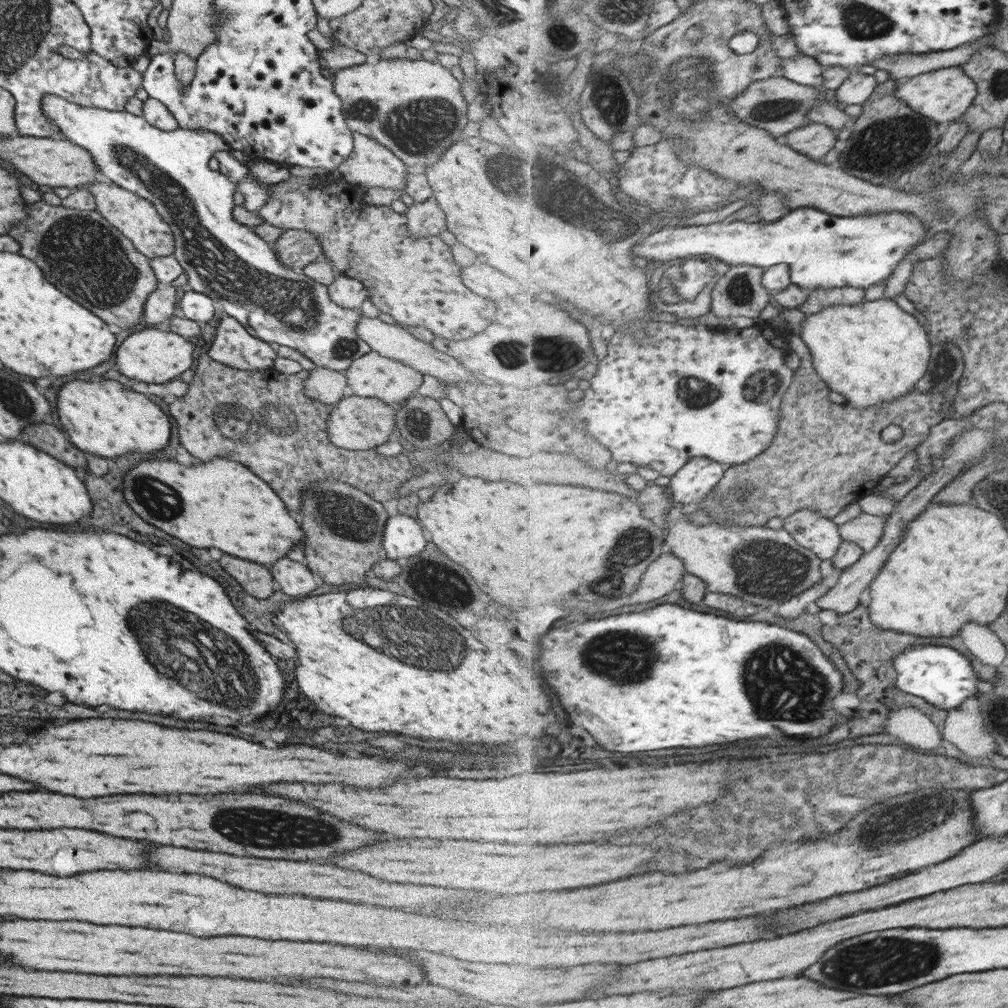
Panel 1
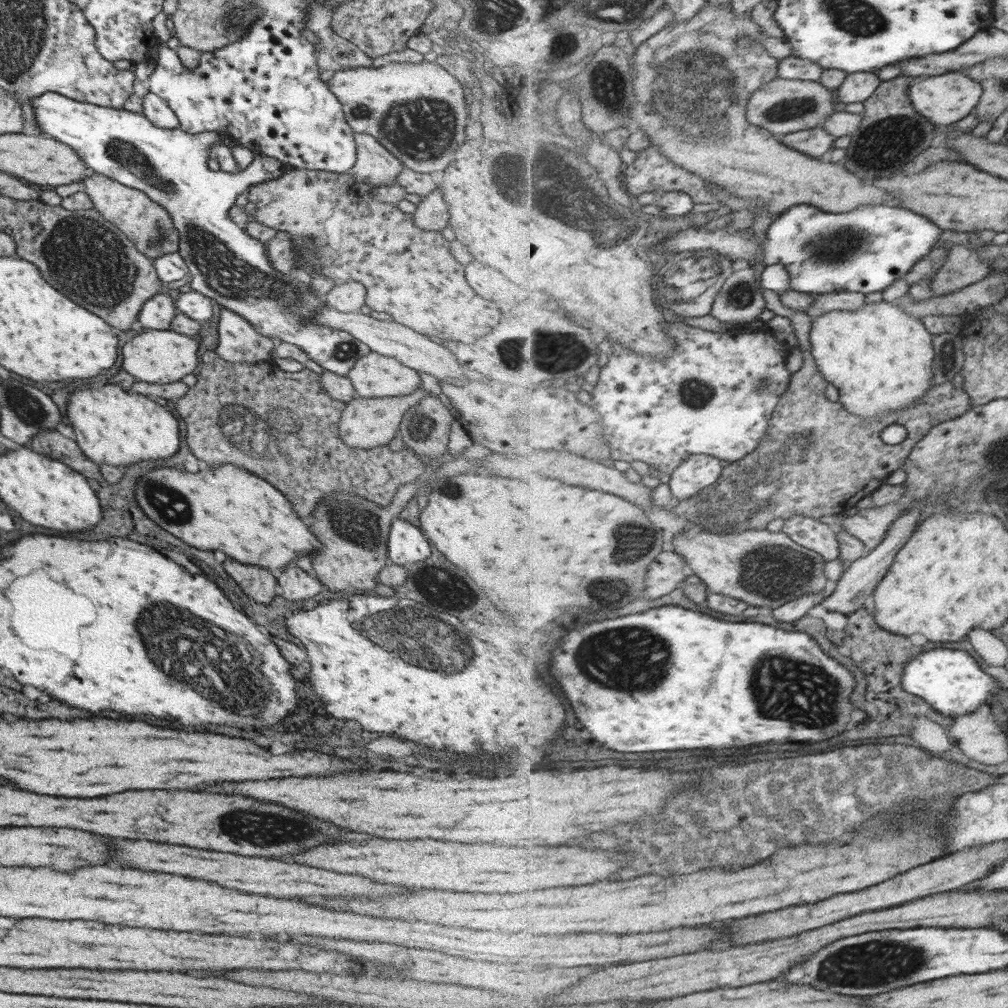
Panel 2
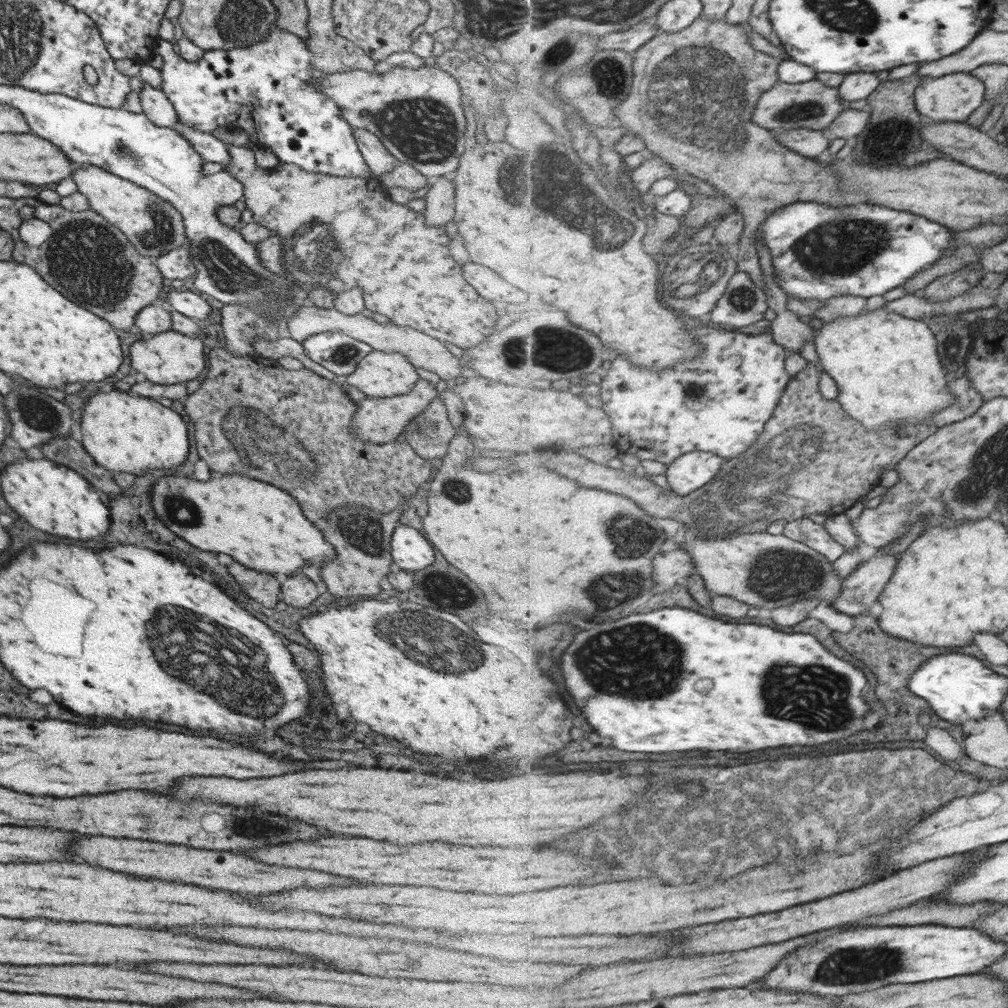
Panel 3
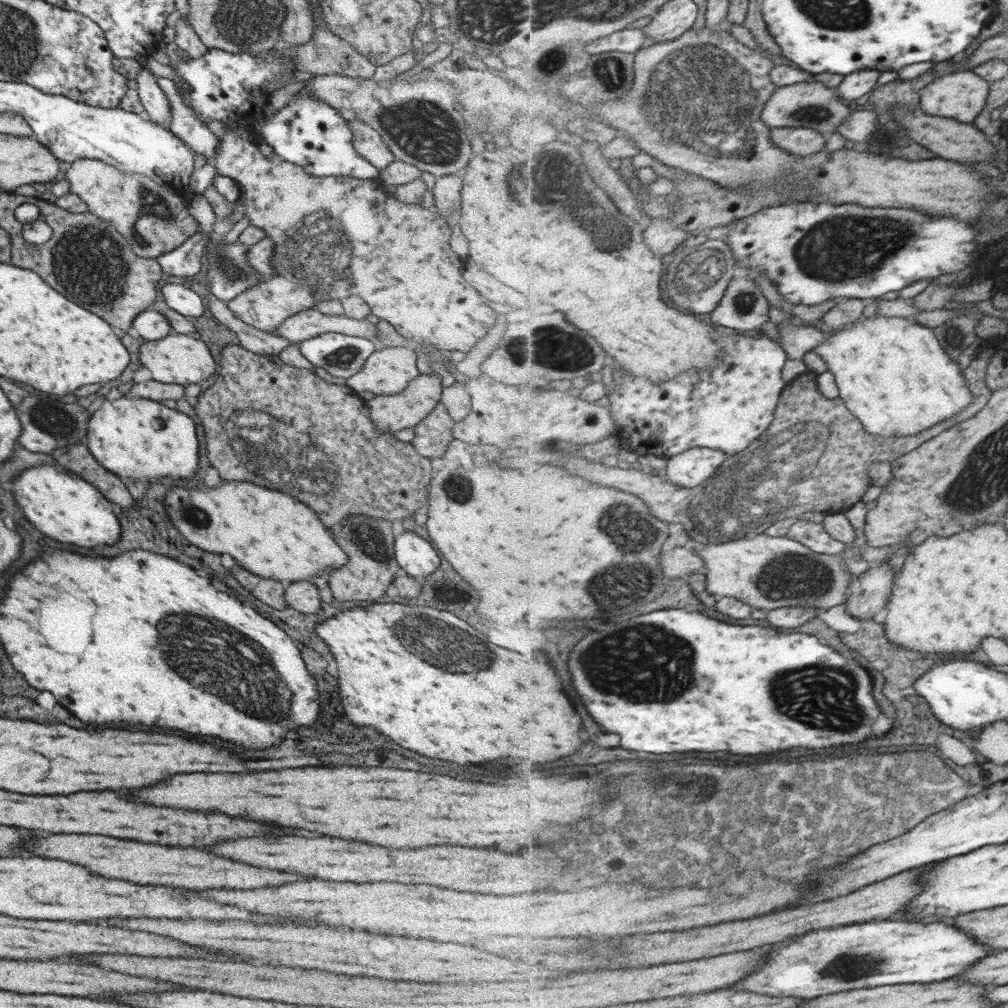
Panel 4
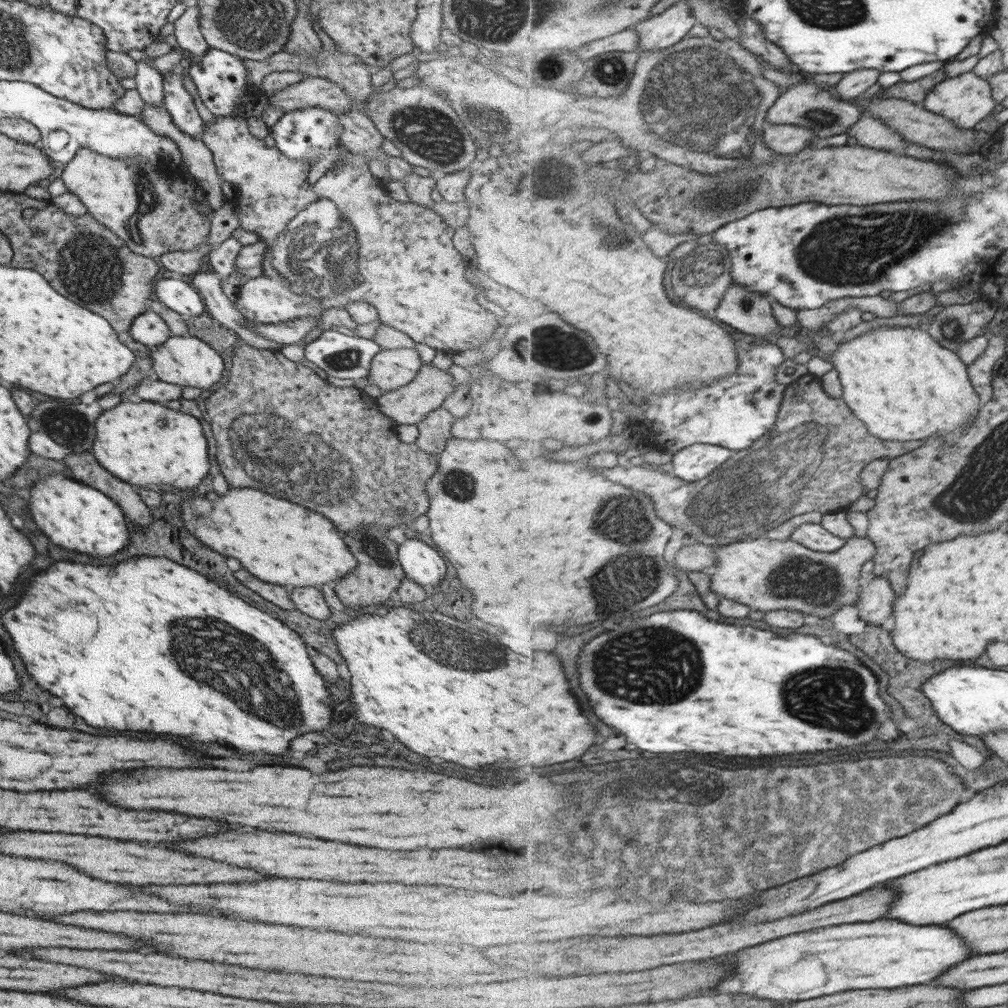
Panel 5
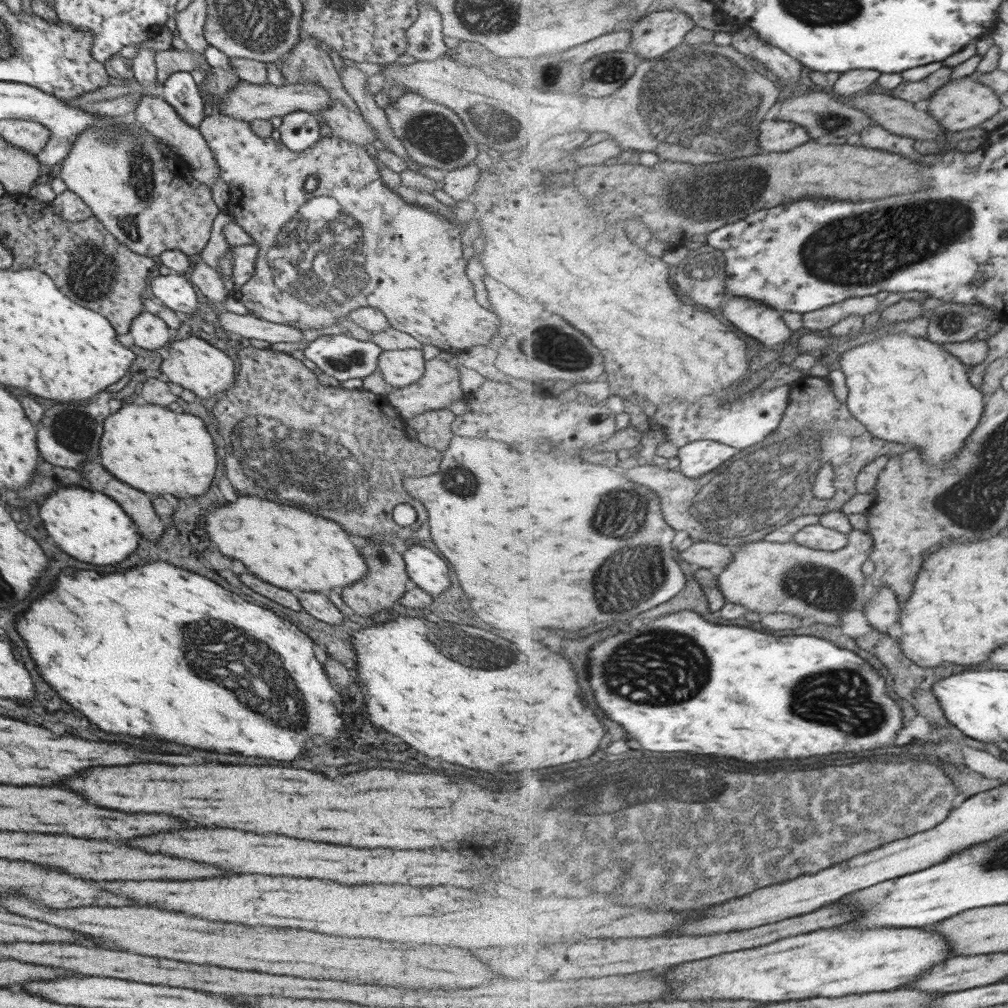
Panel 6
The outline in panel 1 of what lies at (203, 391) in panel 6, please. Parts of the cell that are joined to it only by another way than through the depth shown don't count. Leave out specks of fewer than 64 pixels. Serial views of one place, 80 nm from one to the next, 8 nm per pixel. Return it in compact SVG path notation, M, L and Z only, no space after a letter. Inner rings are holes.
M153 327L143 328L141 332L131 334L117 346L115 350L115 366L117 370L131 378L131 380L141 381L149 384L163 384L168 380L179 377L181 372L189 370L193 358L193 344L174 334L173 332L161 332Z

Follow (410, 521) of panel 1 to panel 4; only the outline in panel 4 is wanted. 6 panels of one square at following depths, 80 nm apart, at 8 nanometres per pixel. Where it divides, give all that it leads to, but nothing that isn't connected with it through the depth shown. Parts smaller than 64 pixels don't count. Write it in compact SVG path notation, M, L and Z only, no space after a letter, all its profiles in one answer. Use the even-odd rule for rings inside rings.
M411 531L394 538L394 557L400 568L419 582L439 568L439 558L432 544Z

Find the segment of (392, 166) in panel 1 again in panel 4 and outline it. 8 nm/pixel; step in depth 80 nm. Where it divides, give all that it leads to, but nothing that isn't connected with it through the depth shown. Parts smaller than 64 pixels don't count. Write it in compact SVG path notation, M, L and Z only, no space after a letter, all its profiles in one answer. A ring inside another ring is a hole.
M358 120L347 122L353 150L376 169L384 169L393 159L383 139L369 125Z

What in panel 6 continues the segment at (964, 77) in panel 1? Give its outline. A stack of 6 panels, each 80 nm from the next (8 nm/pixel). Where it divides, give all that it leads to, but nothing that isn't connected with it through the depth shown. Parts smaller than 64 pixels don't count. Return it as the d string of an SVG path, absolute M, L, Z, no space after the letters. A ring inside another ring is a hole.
M972 77L953 79L936 90L930 98L927 111L931 113L949 131L969 130L997 116L1004 106L994 88L975 82Z

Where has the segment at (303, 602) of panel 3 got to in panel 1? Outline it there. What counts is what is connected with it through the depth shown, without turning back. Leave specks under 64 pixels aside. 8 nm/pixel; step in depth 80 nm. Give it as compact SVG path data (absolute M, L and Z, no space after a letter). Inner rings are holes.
M278 558L267 566L276 588L290 597L305 597L317 588L313 576L304 563Z

